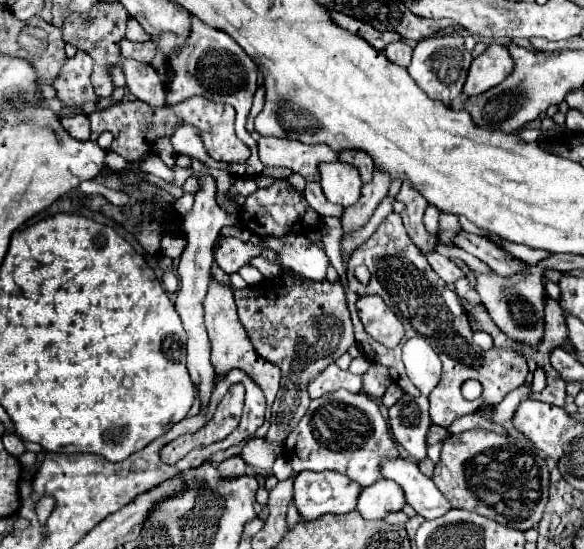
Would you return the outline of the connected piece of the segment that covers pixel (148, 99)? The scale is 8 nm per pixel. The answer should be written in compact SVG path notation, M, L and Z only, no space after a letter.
M123 58L119 68L123 68L125 78L127 78L127 90L135 98L139 98L141 102L153 108L165 106L165 84L161 84L153 66Z

